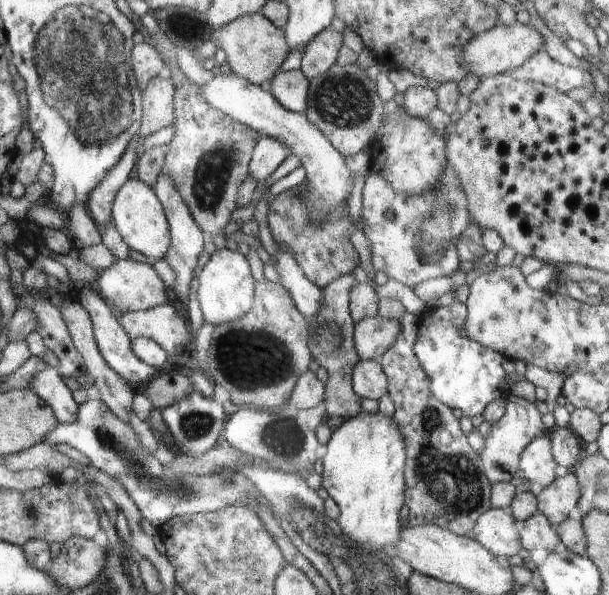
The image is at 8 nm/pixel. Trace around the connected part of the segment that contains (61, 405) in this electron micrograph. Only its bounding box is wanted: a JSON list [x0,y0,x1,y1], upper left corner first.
[30,367,81,423]

